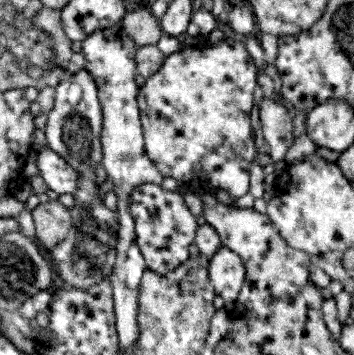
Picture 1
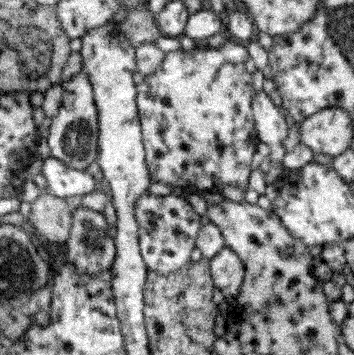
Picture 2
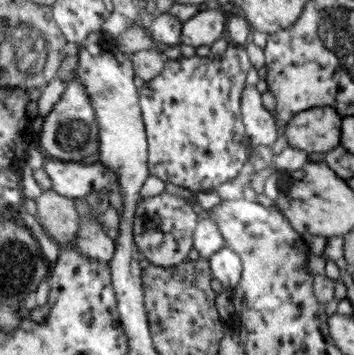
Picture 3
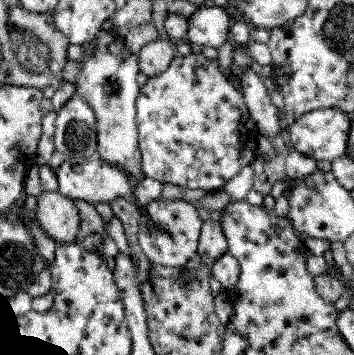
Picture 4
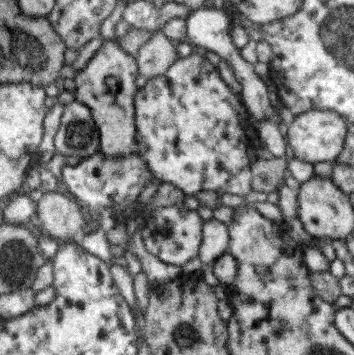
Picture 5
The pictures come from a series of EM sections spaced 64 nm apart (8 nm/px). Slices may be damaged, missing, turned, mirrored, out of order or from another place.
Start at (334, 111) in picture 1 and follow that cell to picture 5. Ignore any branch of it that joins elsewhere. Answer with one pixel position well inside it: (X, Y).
(314, 137)

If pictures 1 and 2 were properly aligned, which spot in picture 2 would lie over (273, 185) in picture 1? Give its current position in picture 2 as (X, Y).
(273, 184)

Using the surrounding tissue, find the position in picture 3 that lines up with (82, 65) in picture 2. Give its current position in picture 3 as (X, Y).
(79, 67)

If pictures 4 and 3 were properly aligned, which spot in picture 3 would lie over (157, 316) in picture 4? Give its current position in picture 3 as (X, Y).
(159, 312)

